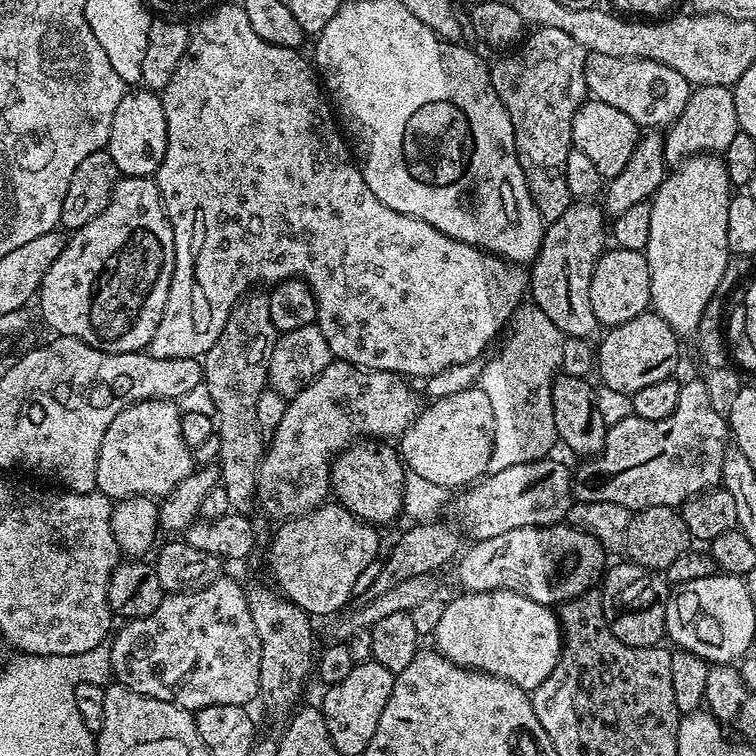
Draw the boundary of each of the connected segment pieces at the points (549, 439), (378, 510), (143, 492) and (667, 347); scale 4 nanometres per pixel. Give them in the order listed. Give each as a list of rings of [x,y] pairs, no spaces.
[[[531,300],[521,301],[511,314],[506,340],[500,348],[500,356],[496,356],[487,365],[481,367],[478,386],[490,398],[490,407],[494,409],[494,446],[492,457],[488,463],[488,472],[506,470],[506,466],[518,466],[531,460],[543,460],[549,455],[552,447],[557,447],[556,427],[552,413],[552,397],[547,394],[546,380],[544,384],[544,332],[551,331],[551,324],[540,306]]]
[[[361,438],[348,445],[332,462],[331,491],[346,510],[370,525],[388,524],[404,507],[406,465],[397,449],[380,438]]]
[[[143,400],[123,408],[110,422],[106,434],[102,437],[102,446],[98,450],[98,470],[96,471],[96,491],[119,502],[129,496],[151,496],[163,498],[194,469],[194,452],[186,446],[186,438],[182,438],[180,418],[181,409],[171,400]]]
[[[654,310],[638,314],[638,318],[630,318],[630,322],[622,322],[616,328],[607,329],[603,338],[595,353],[595,363],[598,372],[600,368],[599,383],[610,390],[631,394],[642,390],[642,386],[669,379],[680,360],[681,337]]]

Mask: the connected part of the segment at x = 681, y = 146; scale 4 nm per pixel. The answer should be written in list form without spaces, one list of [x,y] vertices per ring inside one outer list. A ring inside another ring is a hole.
[[[702,84],[693,91],[686,102],[686,110],[663,133],[664,163],[679,166],[691,156],[701,154],[723,154],[734,134],[741,132],[738,110],[734,108],[732,88],[726,84]]]

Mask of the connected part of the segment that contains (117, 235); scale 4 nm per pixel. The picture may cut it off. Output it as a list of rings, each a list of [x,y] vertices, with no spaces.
[[[125,176],[117,180],[106,210],[102,210],[102,214],[98,214],[98,218],[86,222],[86,226],[75,229],[67,237],[62,254],[58,254],[58,258],[50,266],[50,270],[46,270],[44,281],[41,282],[38,293],[40,316],[53,328],[53,333],[56,336],[73,336],[103,352],[138,352],[147,349],[154,338],[154,330],[158,330],[158,326],[162,322],[162,314],[166,310],[166,298],[170,294],[175,257],[174,230],[168,220],[168,215],[164,209],[164,200],[160,197],[155,179],[147,176]]]

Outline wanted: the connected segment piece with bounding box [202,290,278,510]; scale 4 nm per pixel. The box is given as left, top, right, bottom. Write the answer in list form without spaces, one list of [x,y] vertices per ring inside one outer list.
[[[256,290],[245,295],[240,303],[232,307],[232,313],[230,318],[226,318],[222,334],[218,334],[218,342],[214,342],[214,346],[210,346],[210,350],[202,357],[204,366],[202,388],[203,391],[208,391],[208,396],[212,399],[211,411],[214,413],[214,424],[221,440],[218,457],[220,484],[226,490],[226,498],[230,498],[232,507],[236,510],[244,510],[248,503],[251,505],[256,499],[256,479],[266,447],[266,434],[258,426],[258,398],[264,393],[268,384],[268,359],[277,339],[278,333],[273,319],[270,318],[270,302],[267,295],[263,291]]]

